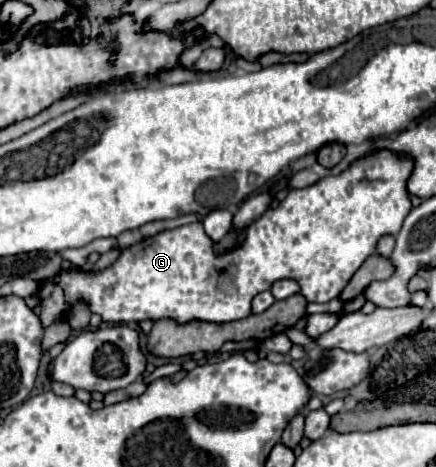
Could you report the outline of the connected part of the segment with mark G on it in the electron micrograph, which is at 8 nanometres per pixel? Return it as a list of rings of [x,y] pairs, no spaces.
[[[386,148],[374,150],[374,152],[370,152],[370,154],[366,154],[366,156],[358,158],[358,160],[354,160],[354,162],[352,162],[348,168],[344,168],[342,172],[328,174],[328,176],[320,178],[316,184],[312,184],[312,186],[308,186],[308,188],[290,190],[288,196],[286,196],[276,208],[268,208],[266,214],[262,214],[262,218],[258,218],[254,224],[250,224],[250,228],[248,228],[248,232],[246,232],[244,244],[242,244],[240,248],[232,250],[232,252],[226,252],[226,254],[222,254],[222,256],[216,256],[216,254],[212,252],[212,244],[214,244],[214,242],[206,236],[206,232],[204,232],[204,228],[202,228],[202,222],[194,222],[194,224],[186,224],[186,226],[180,226],[180,228],[174,228],[174,230],[166,230],[166,232],[162,232],[162,234],[156,234],[154,238],[144,238],[142,242],[138,242],[138,244],[126,248],[126,250],[122,252],[122,258],[118,258],[118,262],[114,262],[110,268],[106,268],[106,270],[102,270],[102,272],[62,270],[62,272],[56,274],[54,278],[42,282],[42,286],[40,286],[40,290],[38,290],[38,300],[40,300],[40,304],[38,304],[38,308],[34,308],[34,312],[40,316],[42,324],[48,326],[48,324],[52,324],[54,320],[62,318],[64,314],[68,316],[68,306],[72,306],[76,300],[86,300],[92,312],[98,312],[98,314],[102,316],[102,320],[114,322],[114,324],[118,324],[118,322],[142,322],[142,320],[148,320],[148,318],[152,318],[152,320],[174,318],[174,320],[178,320],[178,322],[190,322],[190,320],[194,320],[194,318],[206,320],[206,322],[232,322],[232,320],[250,316],[250,312],[252,312],[252,310],[250,310],[250,300],[252,300],[258,292],[270,290],[272,282],[282,280],[282,278],[296,278],[296,282],[298,282],[298,286],[300,286],[300,294],[302,294],[308,302],[328,302],[328,300],[334,300],[334,298],[340,296],[340,292],[344,290],[346,282],[354,276],[354,272],[362,266],[362,262],[364,262],[370,254],[374,254],[378,240],[380,240],[384,234],[398,234],[398,232],[400,232],[406,214],[412,210],[410,192],[408,192],[408,188],[406,188],[406,182],[408,182],[412,170],[414,170],[414,160],[412,160],[410,156],[398,154],[398,152],[392,152],[392,150],[386,150]]]

